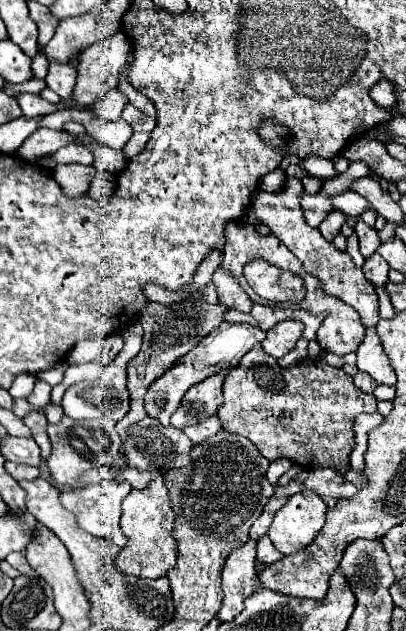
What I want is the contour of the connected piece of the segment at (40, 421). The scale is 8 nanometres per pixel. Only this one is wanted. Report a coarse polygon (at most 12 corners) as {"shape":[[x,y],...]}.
{"shape":[[28,414],[24,424],[40,446],[42,460],[50,456],[50,438],[46,434],[46,416]]}

